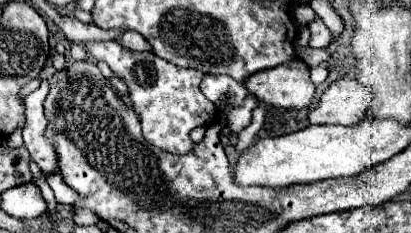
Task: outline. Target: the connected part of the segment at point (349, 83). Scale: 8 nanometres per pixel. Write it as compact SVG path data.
M343 76L323 92L317 108L309 112L309 122L351 126L369 114L369 102L369 88L353 76Z

